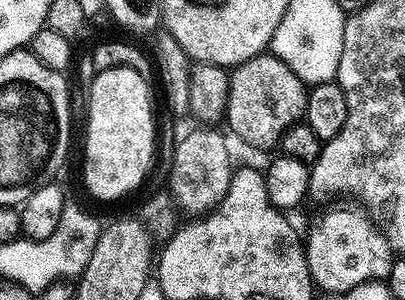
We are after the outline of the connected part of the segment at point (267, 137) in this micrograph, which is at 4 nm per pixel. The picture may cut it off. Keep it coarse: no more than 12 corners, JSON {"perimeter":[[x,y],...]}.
{"perimeter":[[262,53],[232,68],[224,122],[276,148],[307,85]]}

